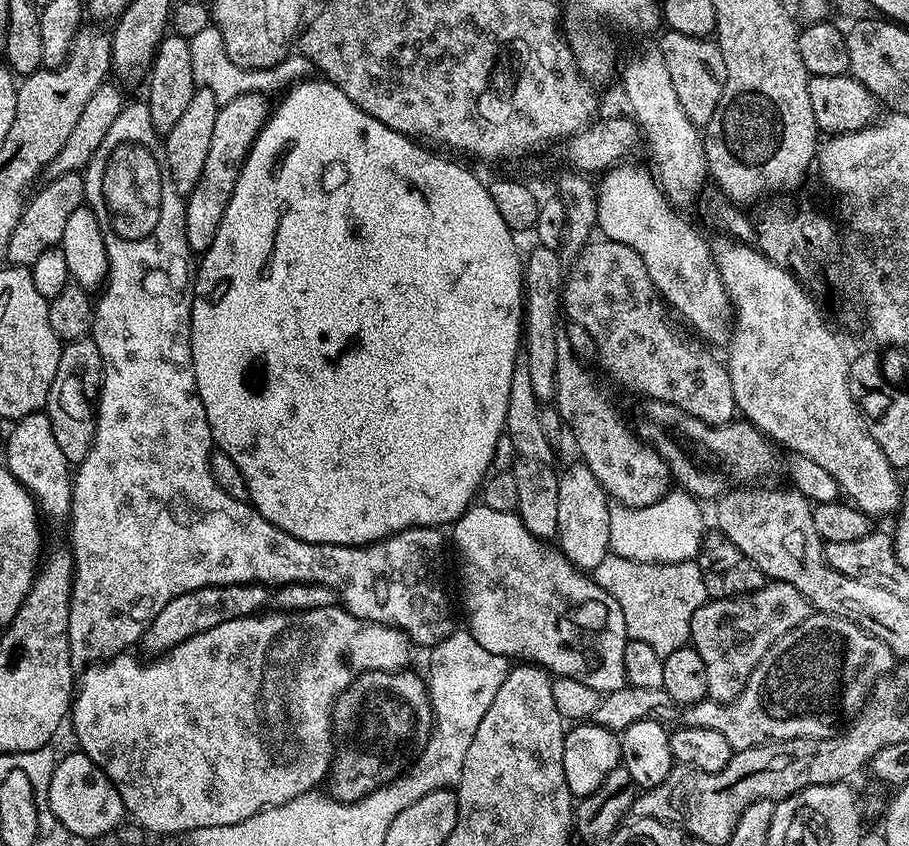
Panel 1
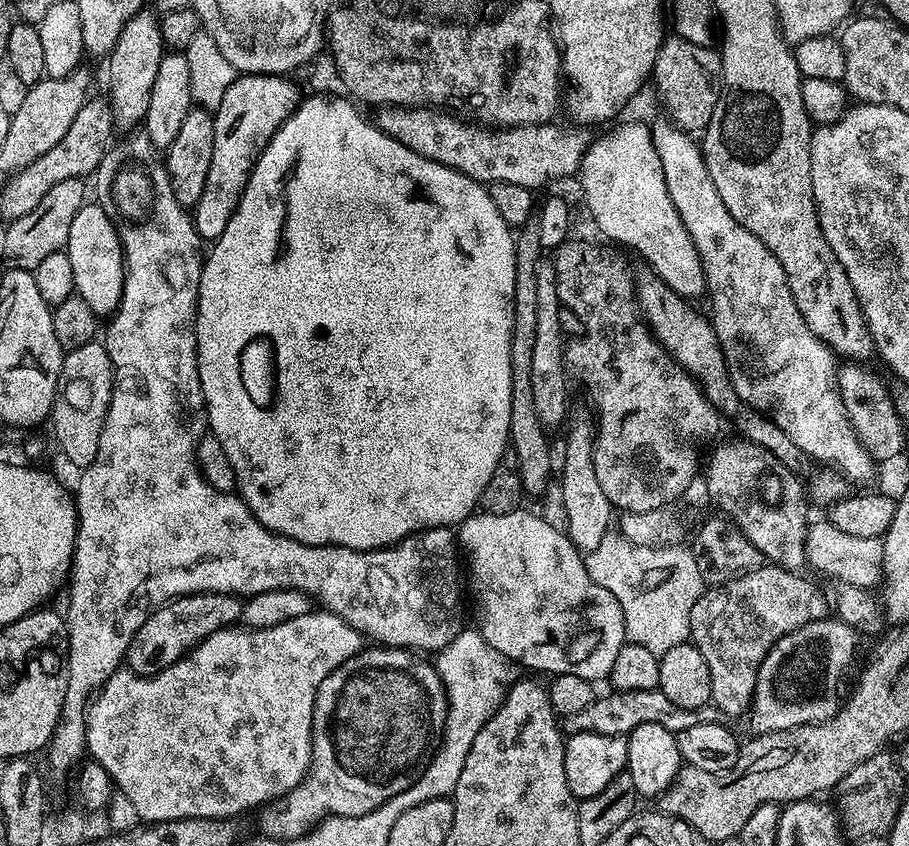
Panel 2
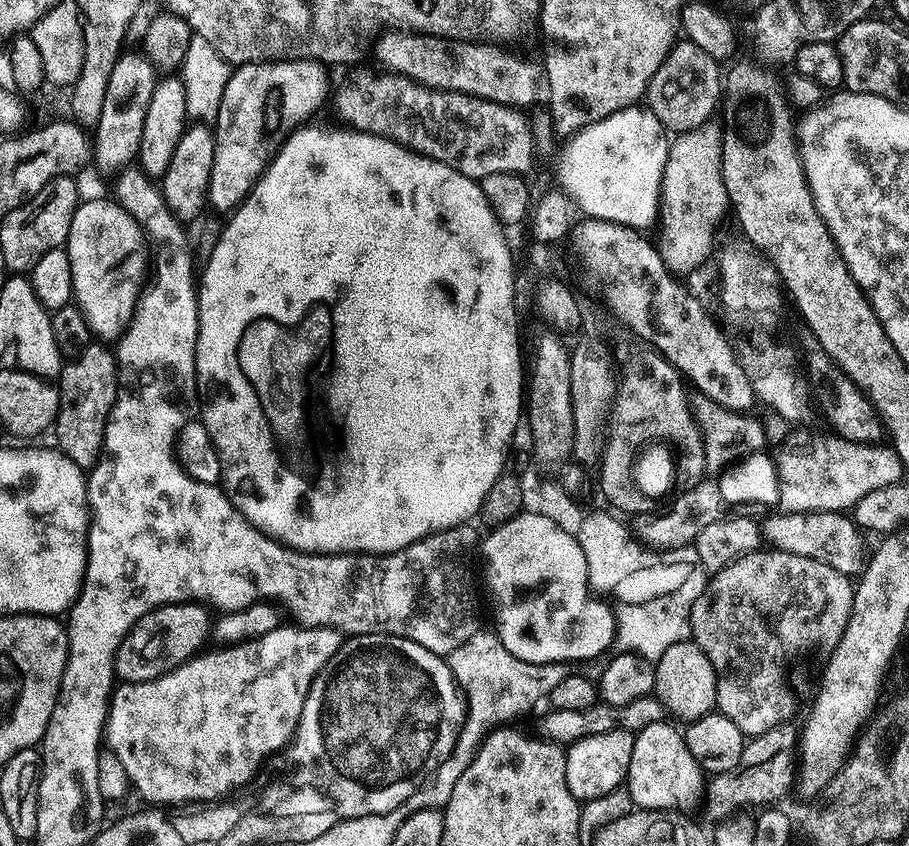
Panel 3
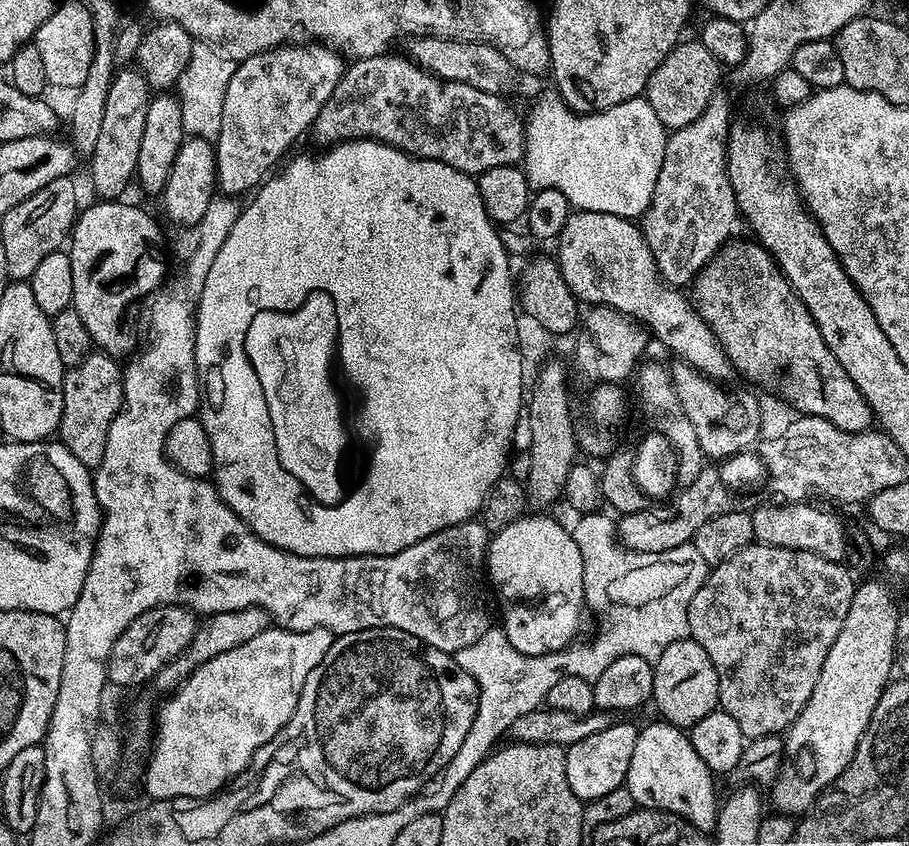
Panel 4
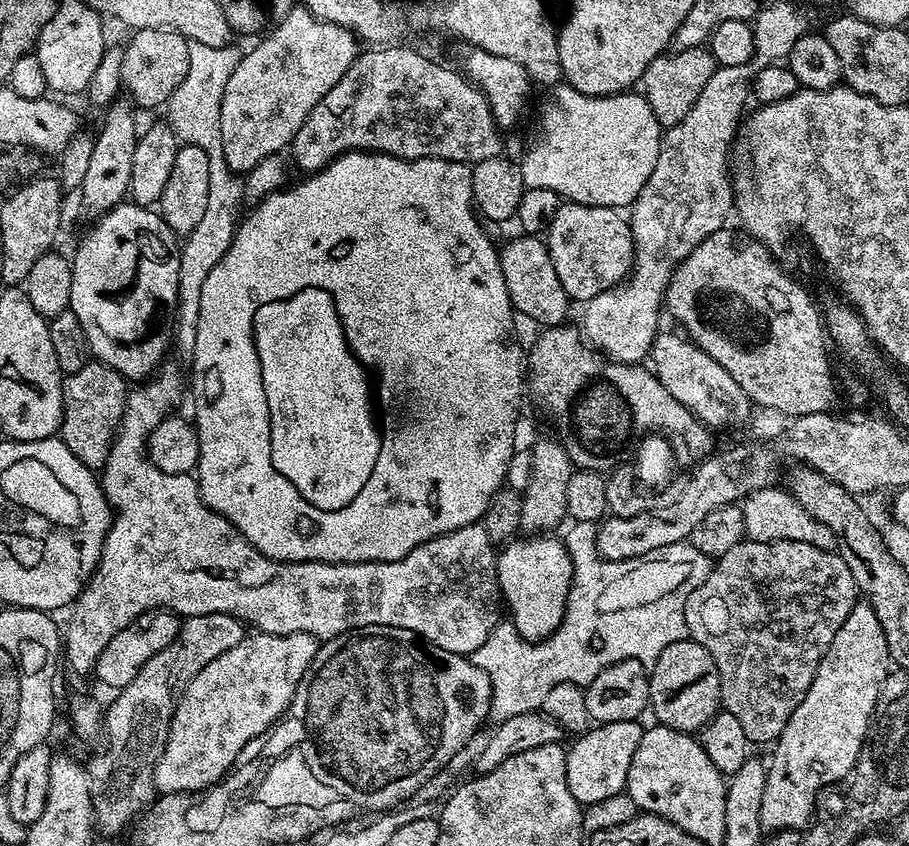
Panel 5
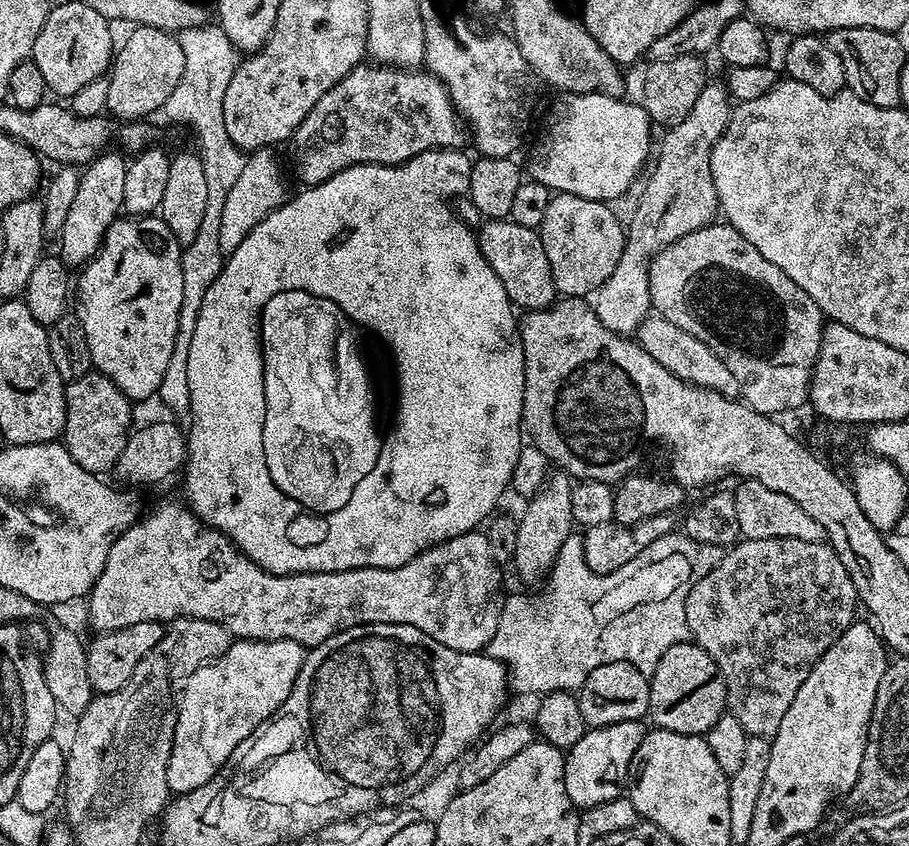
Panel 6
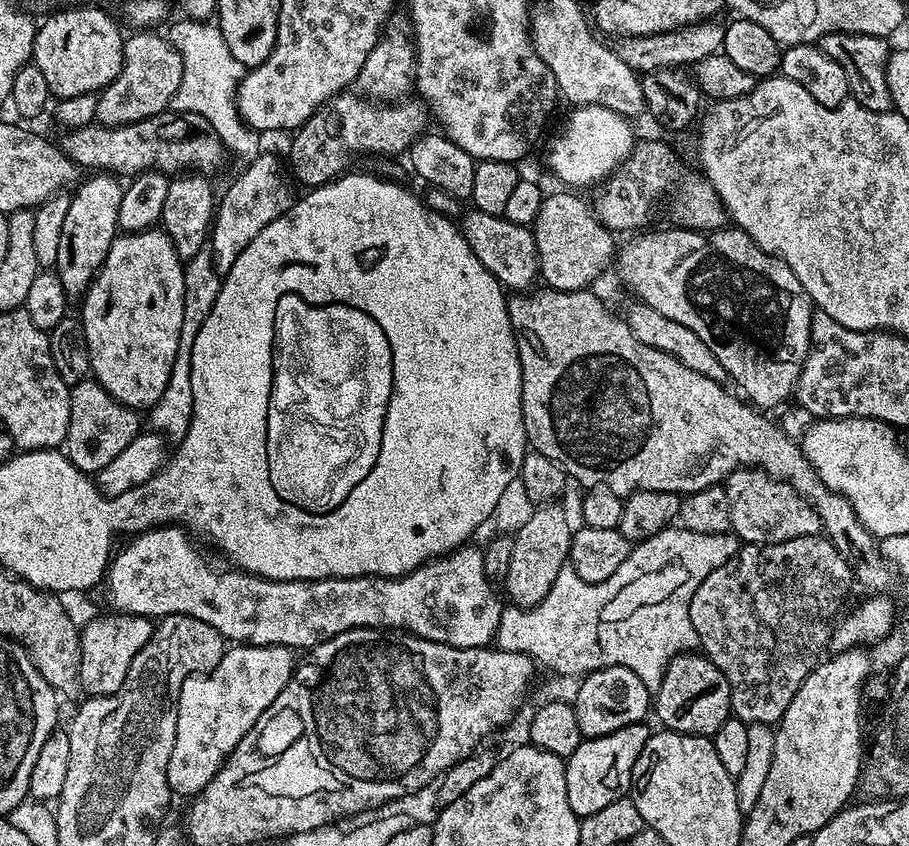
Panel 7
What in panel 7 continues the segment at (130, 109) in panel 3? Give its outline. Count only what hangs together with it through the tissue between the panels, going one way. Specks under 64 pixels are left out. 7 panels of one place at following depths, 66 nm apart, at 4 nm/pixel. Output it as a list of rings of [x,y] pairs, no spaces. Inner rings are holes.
[[[92,174],[89,176],[92,176],[89,178],[89,180],[84,178],[79,181],[78,187],[75,189],[77,192],[73,191],[71,193],[69,209],[66,213],[66,218],[63,219],[62,234],[59,235],[58,256],[54,265],[54,271],[58,274],[58,278],[62,280],[62,290],[65,291],[65,294],[69,298],[75,298],[75,296],[76,298],[80,298],[83,297],[85,292],[87,292],[88,288],[92,284],[92,279],[100,273],[102,262],[106,262],[106,254],[110,254],[110,246],[115,242],[118,235],[118,229],[120,227],[120,223],[118,222],[118,206],[122,206],[122,194],[124,193],[125,185],[112,174]]]

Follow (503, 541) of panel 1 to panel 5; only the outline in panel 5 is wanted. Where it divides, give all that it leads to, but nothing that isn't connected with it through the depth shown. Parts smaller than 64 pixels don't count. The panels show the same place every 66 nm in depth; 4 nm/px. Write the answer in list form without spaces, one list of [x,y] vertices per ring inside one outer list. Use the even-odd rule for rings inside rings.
[[[548,534],[522,536],[509,541],[497,555],[496,573],[499,576],[501,597],[512,612],[510,618],[520,636],[533,642],[551,636],[561,624],[572,588],[573,564],[563,541]]]

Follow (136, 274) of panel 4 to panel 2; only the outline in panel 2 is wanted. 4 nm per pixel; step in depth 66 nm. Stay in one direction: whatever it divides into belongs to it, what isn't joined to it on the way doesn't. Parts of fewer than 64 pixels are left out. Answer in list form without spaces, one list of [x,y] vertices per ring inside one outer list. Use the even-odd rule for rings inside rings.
[[[86,202],[70,222],[66,251],[74,270],[74,292],[90,306],[97,318],[111,317],[124,289],[124,251],[112,219],[95,202]]]

